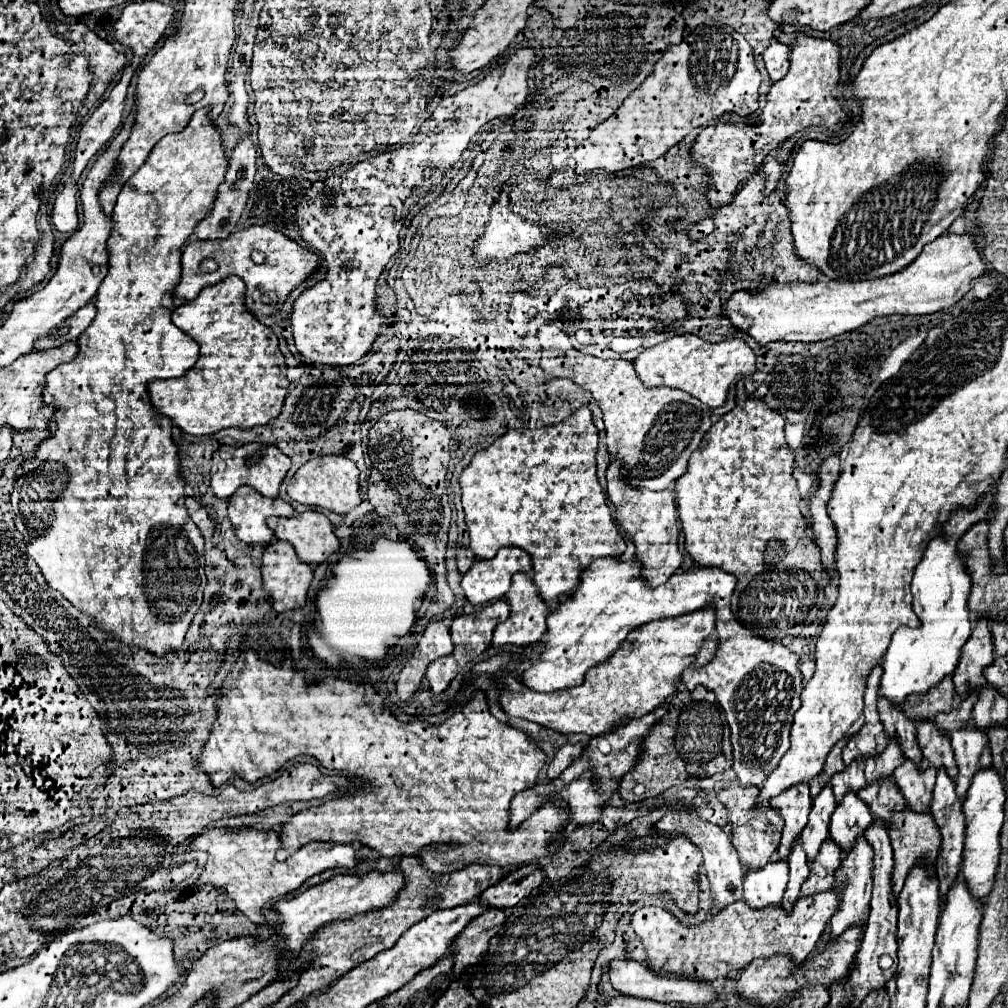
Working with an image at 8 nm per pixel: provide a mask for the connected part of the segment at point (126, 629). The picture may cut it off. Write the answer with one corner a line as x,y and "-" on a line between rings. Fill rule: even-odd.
203,107
191,115
191,123
185,127
185,131
163,137
153,147
153,151
149,153
147,161
139,167
139,171
123,185
117,205
113,209
115,225
113,225
111,237
109,237
109,253
111,253
109,273
97,291
97,301
95,301
97,315
91,321
91,325
77,339
77,345
79,345
77,357
71,363
63,363
63,365
55,367
47,375
47,387
43,393
43,401
55,409
57,431
51,439
47,439
39,445
35,457
31,457
23,463
23,477
17,479
15,489
11,493
11,505
17,515
15,525
23,533
25,543
27,543
27,553
41,567
41,573
47,579
47,583
53,589
57,589
67,601
71,601
77,609
91,615
103,631
115,633
127,645
147,647
153,655
159,655
159,657
163,657
173,647
181,647
183,637
189,629
189,623
191,623
193,615
197,613
197,609
201,607
207,577
203,573
203,567
205,567
203,537
201,537
197,525
187,515
187,507
185,507
185,495
183,495
185,481
179,477
179,457
177,457
177,447
171,439
171,421
153,409
149,391
147,391
147,383
153,379
181,377
185,371
189,371
195,365
195,361
199,357
197,343
189,335
185,335
179,327
175,327
171,321
171,313
175,307
173,289
179,283
179,275
181,275
181,247
185,245
185,241
197,227
197,223
211,213
213,203
217,199
217,187
223,183
225,171
227,171
227,159
225,159
225,151
223,151
221,133
219,133
217,125
209,119
209,111

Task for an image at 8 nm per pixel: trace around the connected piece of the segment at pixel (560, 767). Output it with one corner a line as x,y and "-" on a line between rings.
565,743
563,747
559,747
559,751
555,753
555,757
551,759
551,763
549,763
549,767
547,767
547,777
549,777
549,779
559,777
559,775
571,765
571,761
577,759
581,753
583,753
583,745
581,745
581,743
577,743
577,745

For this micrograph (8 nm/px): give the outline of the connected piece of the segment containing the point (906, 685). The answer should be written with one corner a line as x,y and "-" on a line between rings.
987,493
977,507
959,509
945,523
945,537
933,539
915,569
911,593
913,593
913,611
921,621
921,627
911,631
909,627
899,627
893,633
891,645
883,659
883,675
879,683
879,695
889,699
895,707
901,707
911,693
925,693
937,687
943,677
953,675
959,665
961,647
971,635
971,621
967,609
967,597
971,591
971,579
963,567
963,559
957,553
959,537
977,521
985,519
991,507
993,493

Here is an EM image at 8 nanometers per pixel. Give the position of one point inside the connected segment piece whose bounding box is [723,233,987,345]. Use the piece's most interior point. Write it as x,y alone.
941,275

